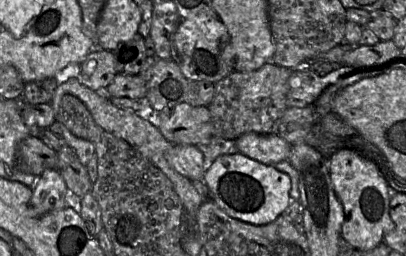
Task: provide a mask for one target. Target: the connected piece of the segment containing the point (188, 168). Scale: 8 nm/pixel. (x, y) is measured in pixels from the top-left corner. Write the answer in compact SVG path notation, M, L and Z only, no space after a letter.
M173 145L166 153L166 160L170 167L190 181L203 180L207 171L203 154L196 146Z

